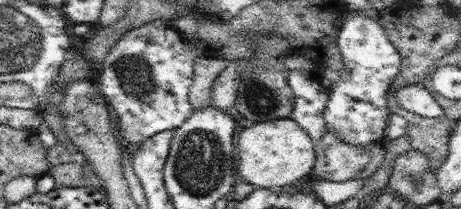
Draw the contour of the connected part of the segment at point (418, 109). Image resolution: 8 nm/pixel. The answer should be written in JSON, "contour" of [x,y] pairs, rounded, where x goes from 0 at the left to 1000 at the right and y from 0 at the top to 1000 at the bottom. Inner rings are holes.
{"contour":[[[881,407],[855,440],[863,498],[915,560],[957,565],[965,555],[959,507],[928,440],[920,407]]]}

